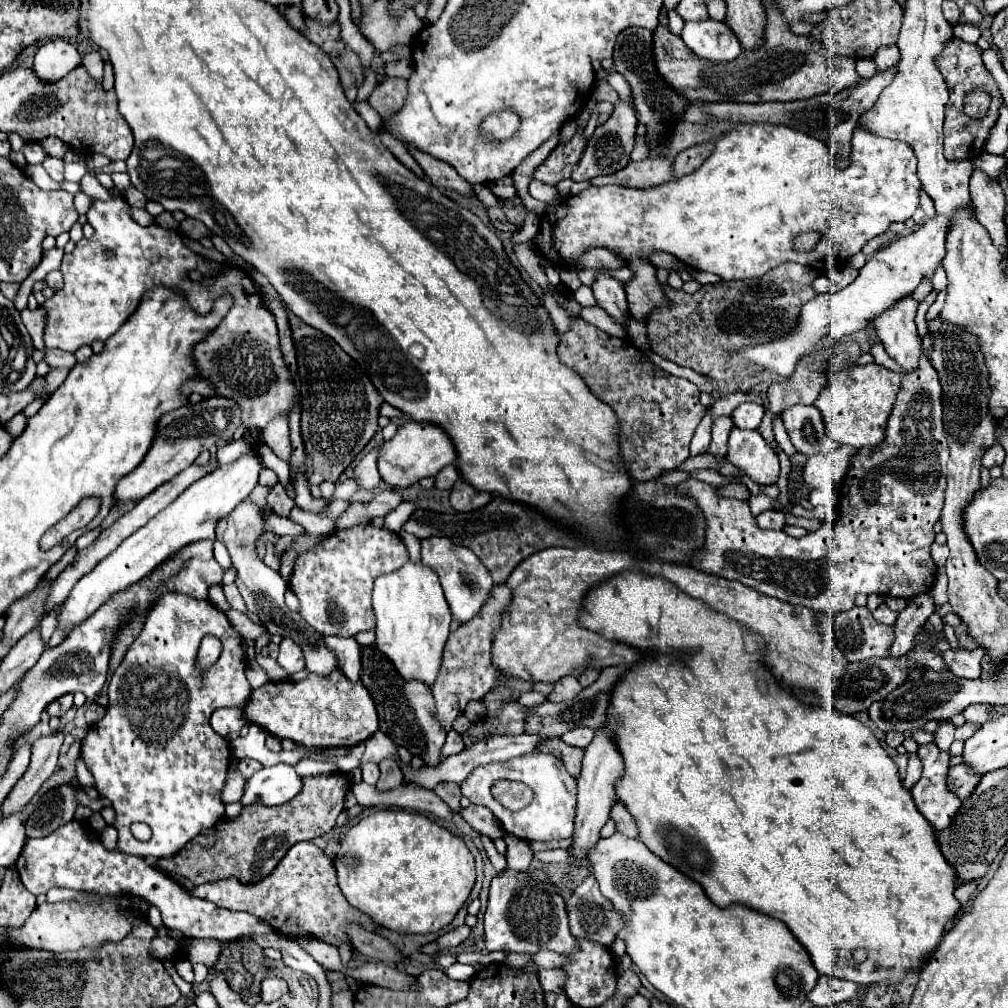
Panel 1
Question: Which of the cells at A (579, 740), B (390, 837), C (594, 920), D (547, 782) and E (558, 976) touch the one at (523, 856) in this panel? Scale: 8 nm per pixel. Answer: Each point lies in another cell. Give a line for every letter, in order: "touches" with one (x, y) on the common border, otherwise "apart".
A: apart
B: apart
C: apart
D: touches (517, 836)
E: apart

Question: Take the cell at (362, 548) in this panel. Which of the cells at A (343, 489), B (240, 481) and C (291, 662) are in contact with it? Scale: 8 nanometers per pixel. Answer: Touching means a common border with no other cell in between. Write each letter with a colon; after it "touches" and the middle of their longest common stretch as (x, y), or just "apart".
A: apart
B: apart
C: apart

